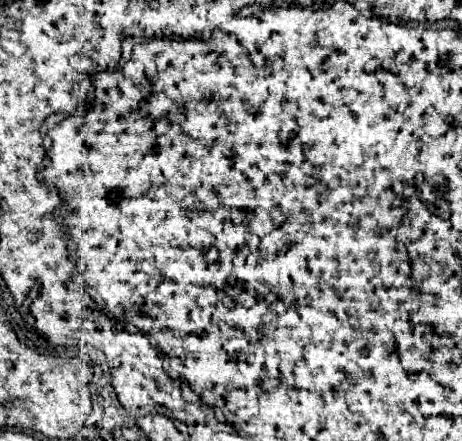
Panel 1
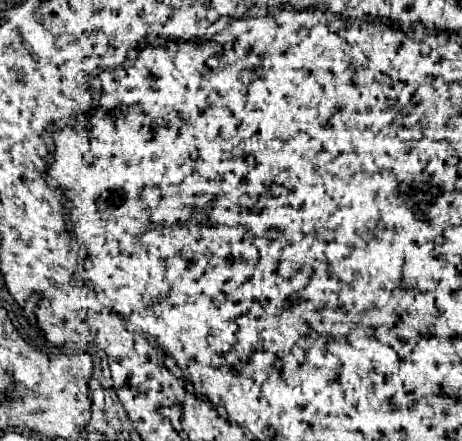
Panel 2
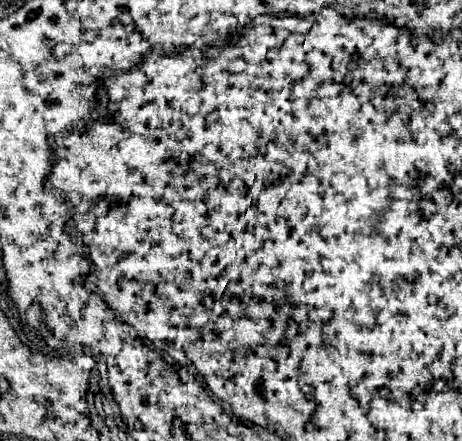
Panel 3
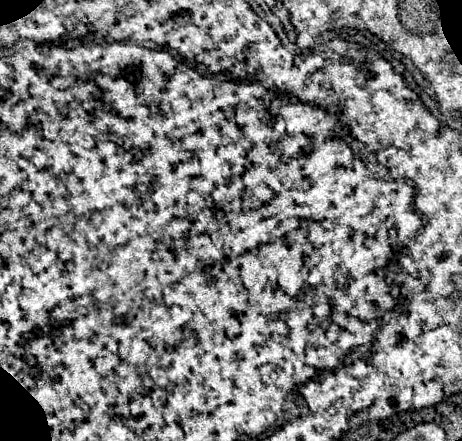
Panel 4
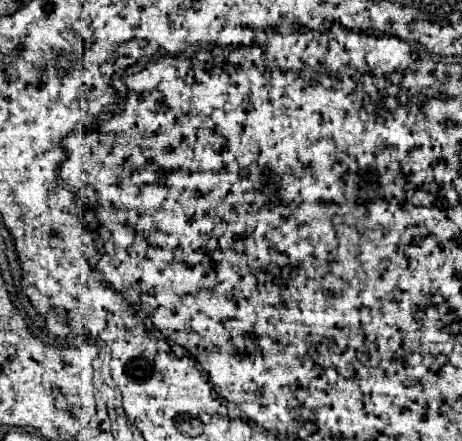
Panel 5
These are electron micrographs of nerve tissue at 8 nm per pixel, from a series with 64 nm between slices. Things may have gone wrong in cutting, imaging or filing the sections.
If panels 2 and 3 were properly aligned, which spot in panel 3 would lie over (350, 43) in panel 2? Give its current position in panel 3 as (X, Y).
(352, 37)

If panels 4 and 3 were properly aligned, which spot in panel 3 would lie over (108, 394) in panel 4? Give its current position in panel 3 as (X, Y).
(418, 110)

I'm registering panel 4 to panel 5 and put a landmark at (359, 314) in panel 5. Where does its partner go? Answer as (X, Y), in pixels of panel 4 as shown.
(75, 191)

